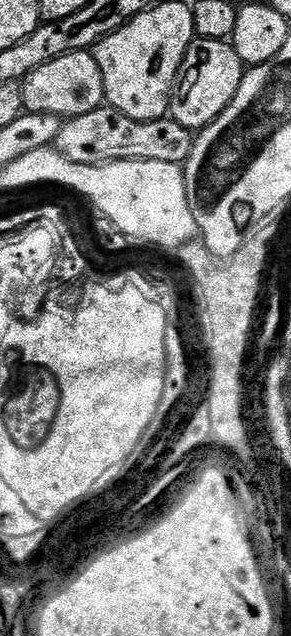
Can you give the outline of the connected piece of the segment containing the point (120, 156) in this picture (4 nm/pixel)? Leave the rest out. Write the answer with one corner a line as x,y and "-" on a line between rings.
103,104
87,116
75,116
62,121
55,148
67,160
75,164
101,166
104,162
142,162
163,160
167,164
181,166
191,156
194,131
183,128
168,116
136,122
131,116
123,116
114,106

